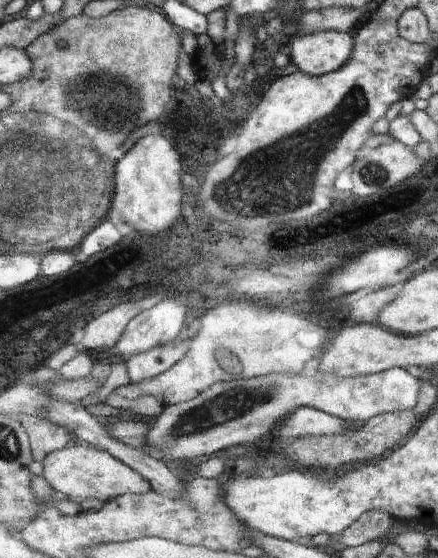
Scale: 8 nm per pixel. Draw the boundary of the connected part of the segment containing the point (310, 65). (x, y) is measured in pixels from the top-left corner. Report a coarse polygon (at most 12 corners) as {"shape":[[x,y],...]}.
{"shape":[[297,33],[285,50],[291,69],[321,76],[353,56],[354,37]]}

